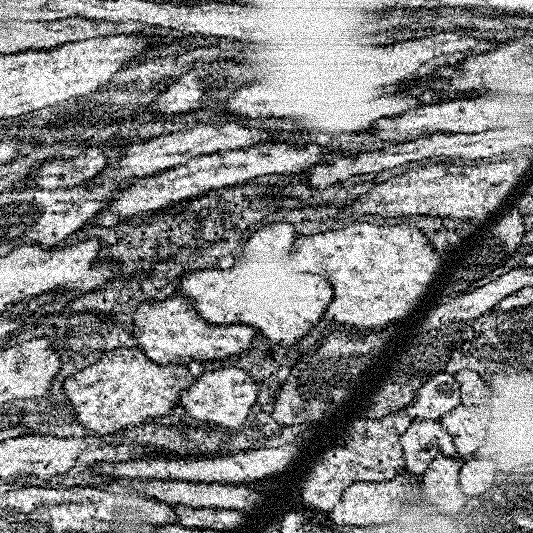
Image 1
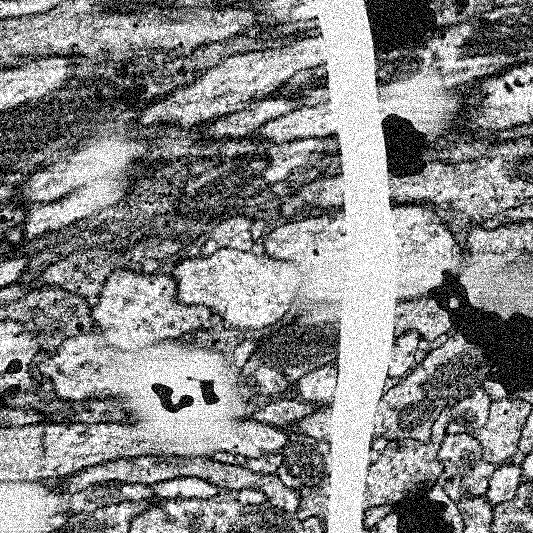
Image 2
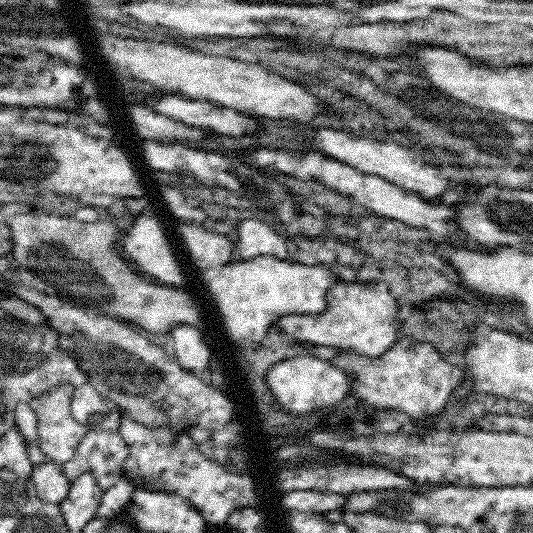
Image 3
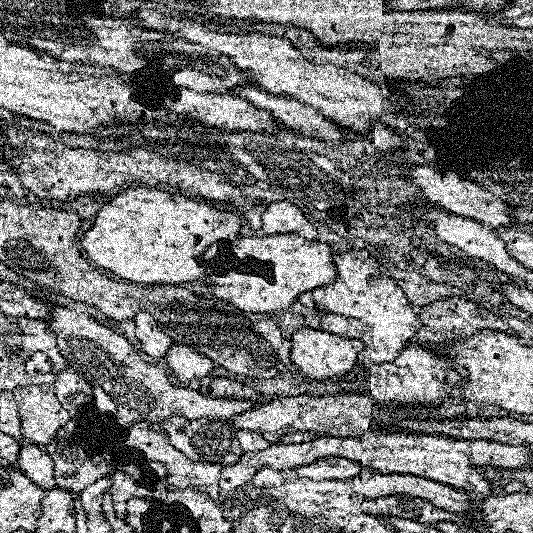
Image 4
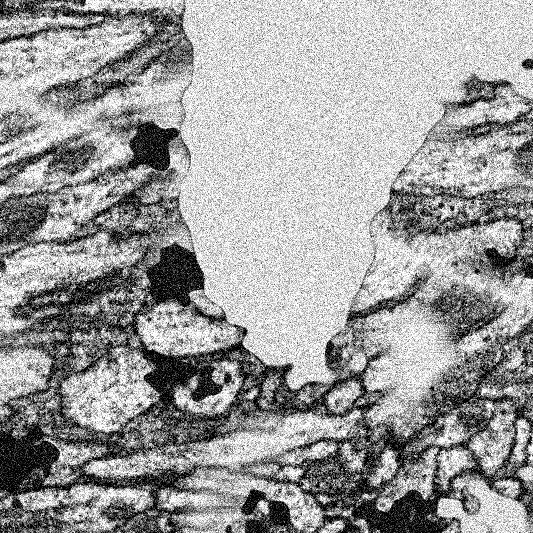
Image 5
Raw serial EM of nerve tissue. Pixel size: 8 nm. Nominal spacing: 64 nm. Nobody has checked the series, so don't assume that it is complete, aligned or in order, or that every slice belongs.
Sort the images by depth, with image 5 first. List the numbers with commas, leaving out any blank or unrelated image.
5, 1, 3, 2, 4

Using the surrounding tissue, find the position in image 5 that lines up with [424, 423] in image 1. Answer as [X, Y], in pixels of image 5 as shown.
[456, 446]

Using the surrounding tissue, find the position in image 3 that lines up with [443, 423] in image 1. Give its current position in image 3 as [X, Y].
[86, 433]

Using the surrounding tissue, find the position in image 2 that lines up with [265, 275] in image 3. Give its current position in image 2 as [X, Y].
[228, 268]

